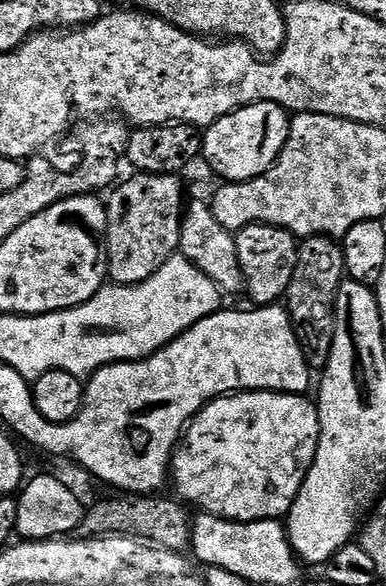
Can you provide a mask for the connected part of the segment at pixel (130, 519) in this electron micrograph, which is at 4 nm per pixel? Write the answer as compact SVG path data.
M158 494L138 497L103 499L86 508L77 532L81 539L102 539L108 535L124 535L126 539L141 539L164 551L186 552L191 546L191 524L188 508L178 498L158 499Z

